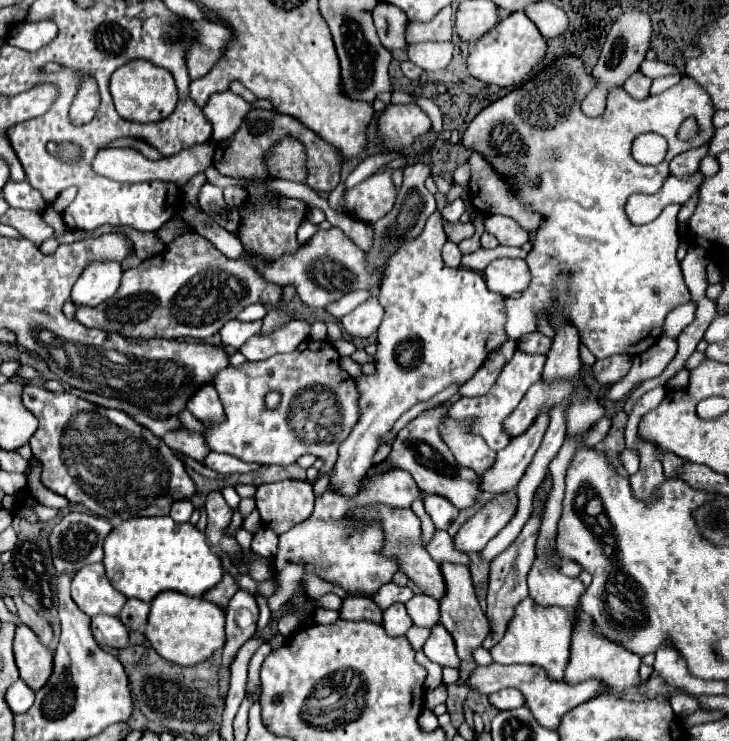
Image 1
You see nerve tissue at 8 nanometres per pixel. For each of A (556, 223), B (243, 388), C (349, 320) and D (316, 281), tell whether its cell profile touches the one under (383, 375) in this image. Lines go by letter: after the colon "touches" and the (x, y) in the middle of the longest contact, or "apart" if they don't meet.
A: touches (505, 318)
B: touches (353, 426)
C: touches (382, 311)
D: touches (381, 280)

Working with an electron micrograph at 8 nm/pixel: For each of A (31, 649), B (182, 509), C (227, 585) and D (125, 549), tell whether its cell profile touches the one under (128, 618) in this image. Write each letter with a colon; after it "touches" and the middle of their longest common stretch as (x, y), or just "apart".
A: apart
B: apart
C: apart
D: touches (140, 599)

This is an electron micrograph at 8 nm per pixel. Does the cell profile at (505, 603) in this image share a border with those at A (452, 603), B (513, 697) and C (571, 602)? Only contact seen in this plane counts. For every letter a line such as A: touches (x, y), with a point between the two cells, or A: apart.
A: touches (489, 628)
B: apart
C: touches (527, 575)

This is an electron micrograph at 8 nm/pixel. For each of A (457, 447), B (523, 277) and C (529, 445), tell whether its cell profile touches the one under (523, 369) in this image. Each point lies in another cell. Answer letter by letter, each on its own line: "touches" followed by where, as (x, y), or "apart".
A: touches (472, 430)
B: apart
C: touches (505, 447)

